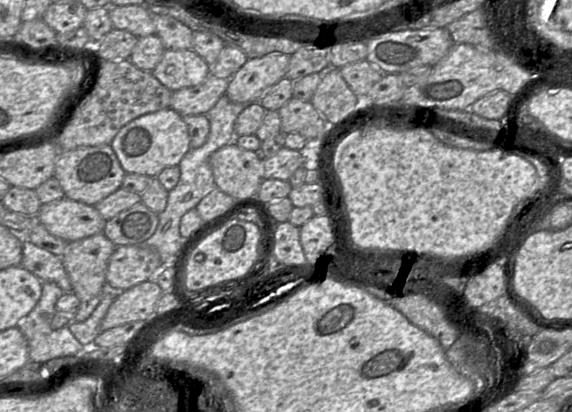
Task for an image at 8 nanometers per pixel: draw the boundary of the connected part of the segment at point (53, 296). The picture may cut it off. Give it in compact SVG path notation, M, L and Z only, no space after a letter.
M42 282L42 293L35 307L17 324L17 328L26 338L29 351L29 361L45 363L51 359L74 356L81 349L82 345L72 335L69 328L64 326L60 329L51 328L51 320L55 313L55 305L63 295L63 291L53 282Z

